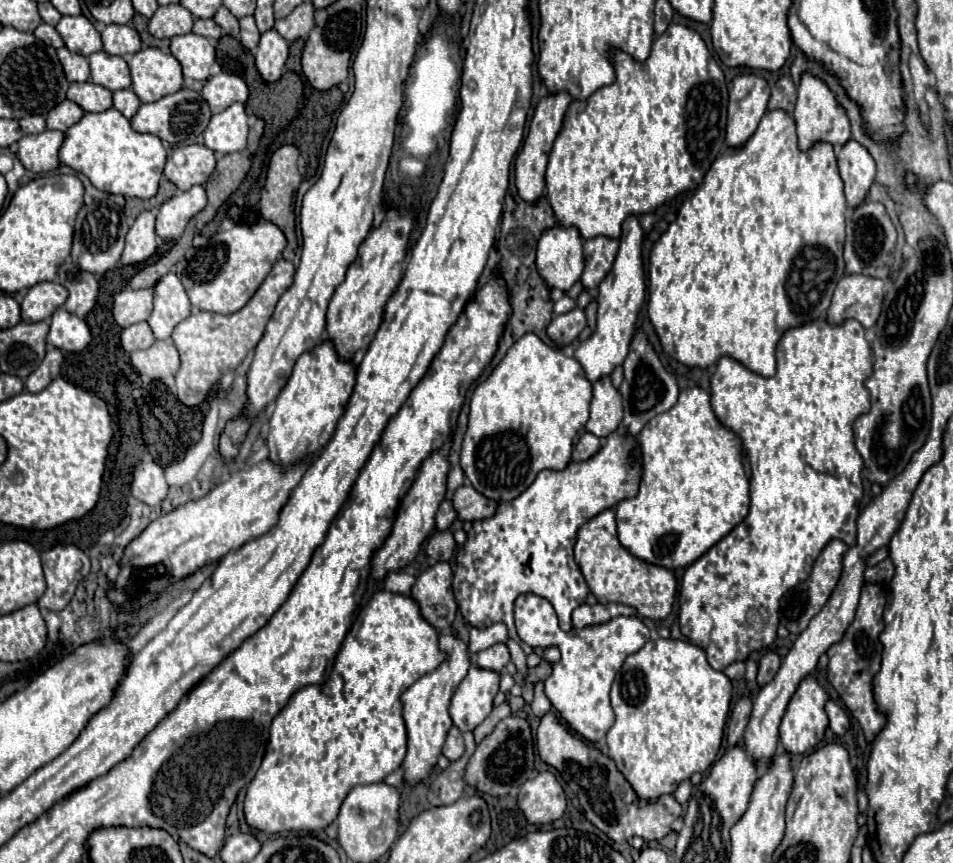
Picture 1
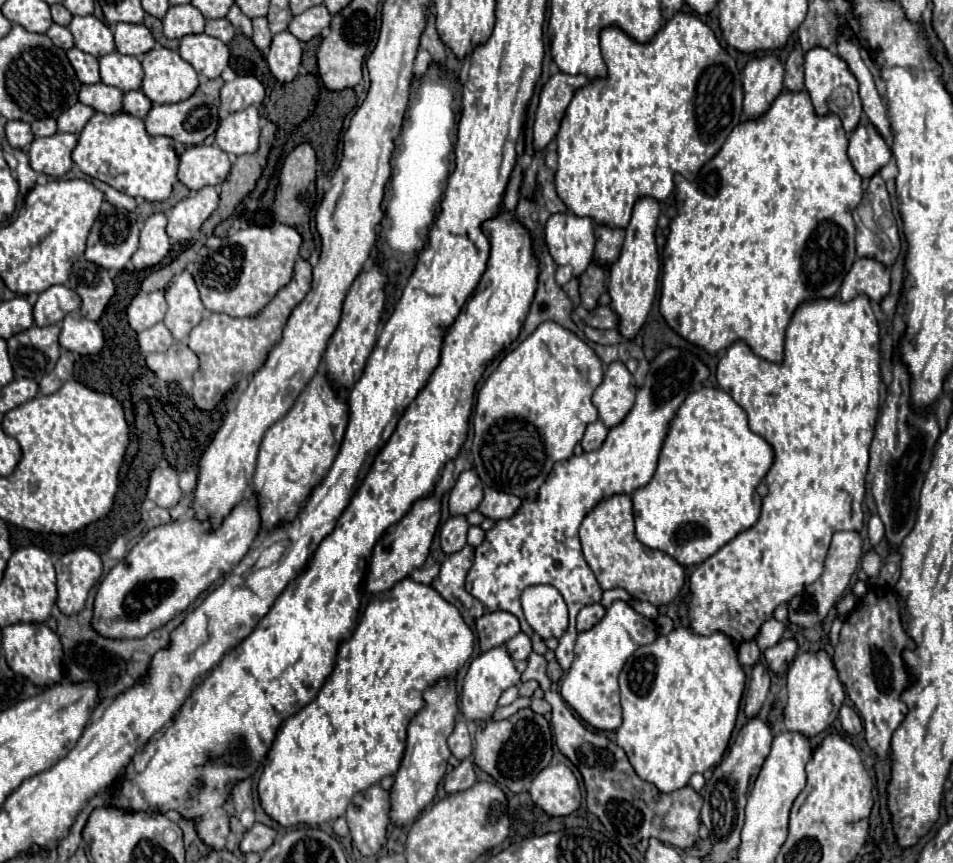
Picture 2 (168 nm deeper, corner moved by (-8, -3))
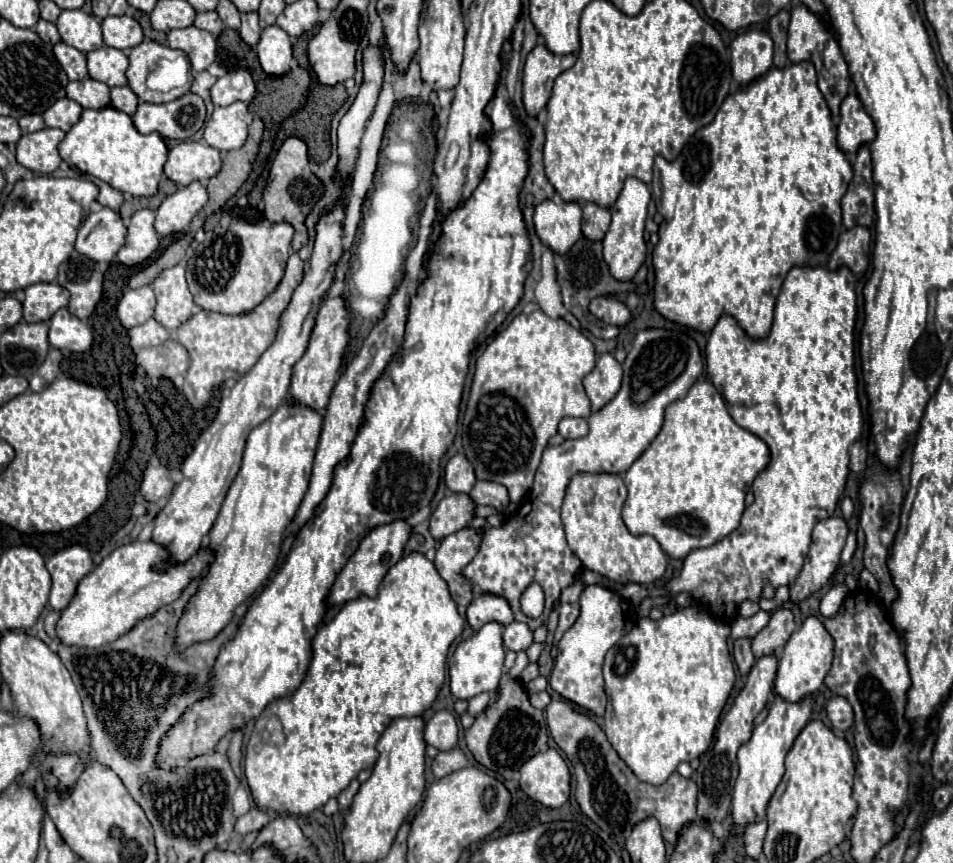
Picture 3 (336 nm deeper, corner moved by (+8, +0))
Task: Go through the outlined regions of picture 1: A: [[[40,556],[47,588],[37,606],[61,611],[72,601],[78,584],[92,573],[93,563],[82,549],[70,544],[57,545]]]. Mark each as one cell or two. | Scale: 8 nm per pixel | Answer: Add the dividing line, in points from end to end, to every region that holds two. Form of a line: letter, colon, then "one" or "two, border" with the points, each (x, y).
A: one

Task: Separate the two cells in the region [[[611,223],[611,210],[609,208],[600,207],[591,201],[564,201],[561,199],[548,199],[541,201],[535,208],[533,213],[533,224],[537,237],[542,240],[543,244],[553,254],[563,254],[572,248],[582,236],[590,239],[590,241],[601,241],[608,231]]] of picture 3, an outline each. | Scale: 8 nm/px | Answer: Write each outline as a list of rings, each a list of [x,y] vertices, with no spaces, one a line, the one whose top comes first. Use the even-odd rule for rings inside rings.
[[[548,199],[541,201],[533,213],[537,237],[553,254],[563,254],[582,236],[583,211],[577,201]]]
[[[583,201],[580,204],[583,211],[583,236],[590,241],[601,241],[611,223],[611,210],[591,201]]]

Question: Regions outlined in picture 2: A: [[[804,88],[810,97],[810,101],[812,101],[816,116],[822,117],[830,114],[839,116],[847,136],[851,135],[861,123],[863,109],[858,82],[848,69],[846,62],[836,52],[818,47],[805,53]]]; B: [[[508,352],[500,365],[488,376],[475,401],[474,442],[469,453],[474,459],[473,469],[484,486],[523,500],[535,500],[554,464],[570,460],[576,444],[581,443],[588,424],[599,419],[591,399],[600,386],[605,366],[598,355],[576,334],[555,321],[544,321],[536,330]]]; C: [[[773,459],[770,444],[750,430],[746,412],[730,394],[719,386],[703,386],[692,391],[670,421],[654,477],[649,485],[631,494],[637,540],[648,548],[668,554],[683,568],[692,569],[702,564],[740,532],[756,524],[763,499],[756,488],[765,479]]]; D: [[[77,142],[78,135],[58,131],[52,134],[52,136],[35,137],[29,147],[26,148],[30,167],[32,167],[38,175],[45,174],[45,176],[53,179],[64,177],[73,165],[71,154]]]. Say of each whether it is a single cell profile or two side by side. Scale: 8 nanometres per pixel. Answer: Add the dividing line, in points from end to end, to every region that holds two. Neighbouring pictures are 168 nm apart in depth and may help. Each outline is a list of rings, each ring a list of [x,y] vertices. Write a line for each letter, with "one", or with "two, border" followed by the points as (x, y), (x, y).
A: one
B: one
C: one
D: one

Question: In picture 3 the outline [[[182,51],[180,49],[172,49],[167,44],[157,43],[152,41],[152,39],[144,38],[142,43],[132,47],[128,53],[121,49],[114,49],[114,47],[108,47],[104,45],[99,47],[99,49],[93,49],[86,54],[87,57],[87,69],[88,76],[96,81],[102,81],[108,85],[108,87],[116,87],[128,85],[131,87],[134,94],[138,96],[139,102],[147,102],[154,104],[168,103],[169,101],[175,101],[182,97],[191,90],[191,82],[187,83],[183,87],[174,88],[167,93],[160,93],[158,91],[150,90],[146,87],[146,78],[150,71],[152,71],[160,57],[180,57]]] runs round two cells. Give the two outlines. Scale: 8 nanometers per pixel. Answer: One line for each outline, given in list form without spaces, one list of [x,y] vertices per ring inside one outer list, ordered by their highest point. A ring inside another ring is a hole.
[[[144,38],[142,43],[128,51],[129,66],[125,74],[127,85],[138,96],[139,102],[168,103],[179,99],[191,90],[191,82],[183,87],[174,88],[167,93],[160,93],[146,87],[146,78],[149,72],[156,67],[160,57],[180,57],[180,55],[182,55],[180,49],[172,49],[167,44],[157,43],[147,38]]]
[[[104,45],[86,54],[88,76],[96,81],[102,81],[108,87],[127,84],[126,70],[129,66],[129,56],[126,51]]]

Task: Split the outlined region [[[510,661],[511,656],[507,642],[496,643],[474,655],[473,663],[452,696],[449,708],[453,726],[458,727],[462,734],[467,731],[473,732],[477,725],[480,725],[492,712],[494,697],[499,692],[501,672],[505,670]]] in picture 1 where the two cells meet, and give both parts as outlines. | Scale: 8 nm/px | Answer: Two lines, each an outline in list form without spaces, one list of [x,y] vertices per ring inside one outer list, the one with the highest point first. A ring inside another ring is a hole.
[[[507,642],[496,643],[496,645],[478,652],[473,657],[473,662],[477,667],[499,672],[503,672],[510,661],[511,656]]]
[[[474,662],[471,664],[452,696],[449,708],[453,726],[458,727],[462,734],[473,732],[490,715],[500,681],[501,672],[482,669]]]

